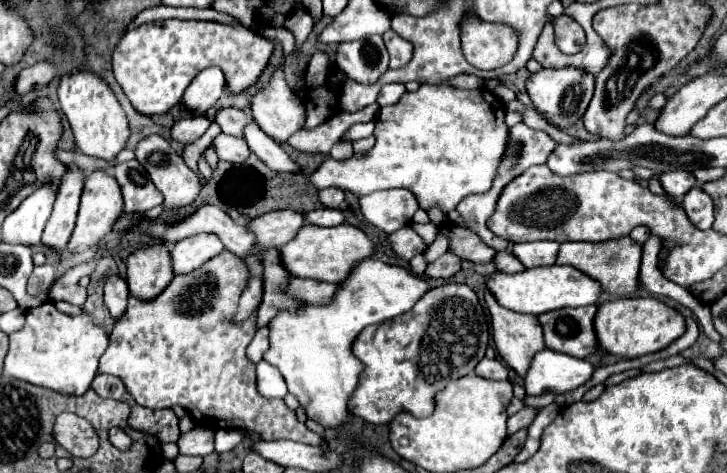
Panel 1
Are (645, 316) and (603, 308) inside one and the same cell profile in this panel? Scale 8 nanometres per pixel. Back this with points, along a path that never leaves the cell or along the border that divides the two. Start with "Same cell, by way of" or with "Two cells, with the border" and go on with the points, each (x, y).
Same cell, by way of (641, 316), (627, 312)

